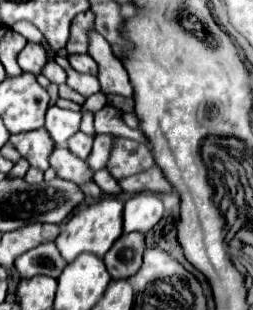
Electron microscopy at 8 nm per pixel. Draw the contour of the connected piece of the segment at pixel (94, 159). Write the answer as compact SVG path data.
M99 134L99 136L95 138L93 150L91 150L89 158L87 158L87 164L89 164L89 168L91 168L93 172L105 168L107 160L109 160L109 152L111 152L111 138L113 138L113 136L105 136L105 134Z

